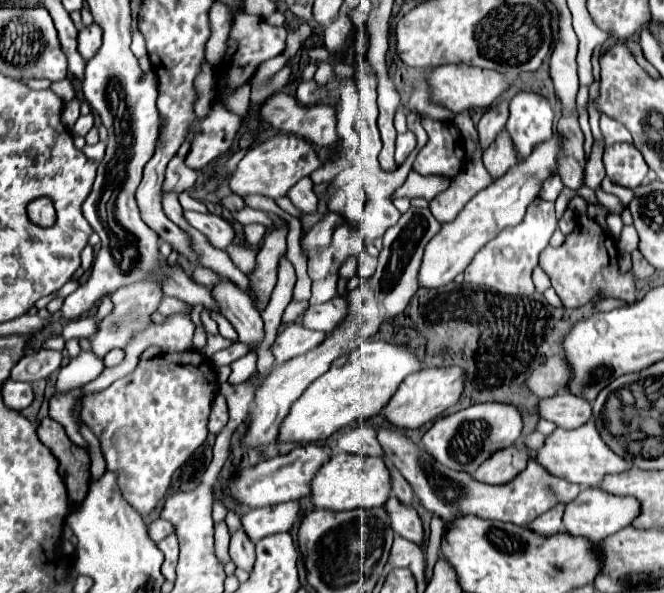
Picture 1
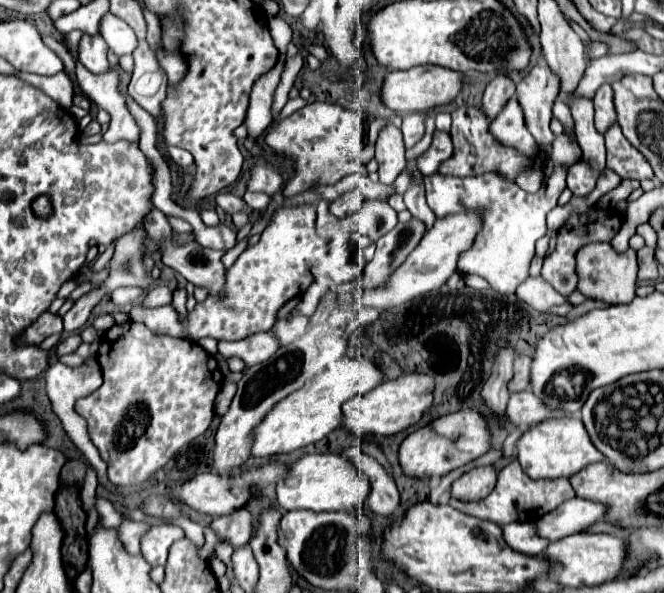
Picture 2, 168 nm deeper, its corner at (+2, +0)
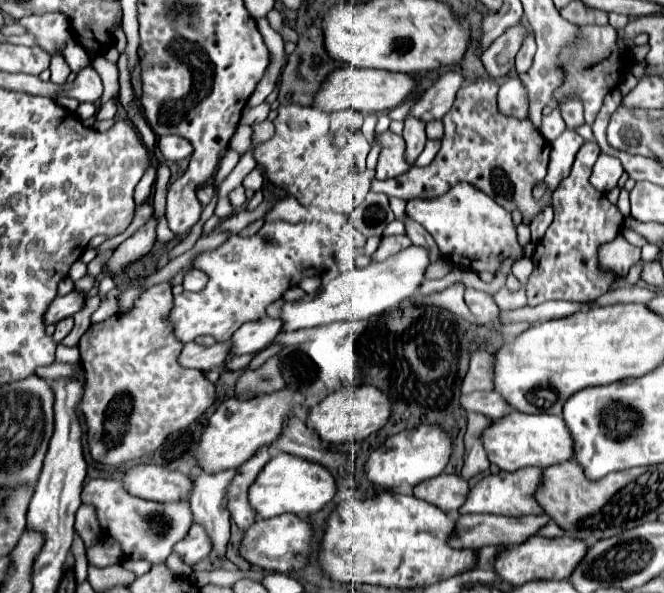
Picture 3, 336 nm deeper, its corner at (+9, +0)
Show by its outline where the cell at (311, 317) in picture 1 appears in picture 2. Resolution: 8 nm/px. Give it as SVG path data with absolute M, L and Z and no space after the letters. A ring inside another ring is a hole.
M293 315L293 317L287 317L287 319L279 319L273 327L275 335L279 337L281 345L287 345L287 343L293 343L295 339L303 337L311 327L311 321L307 315Z

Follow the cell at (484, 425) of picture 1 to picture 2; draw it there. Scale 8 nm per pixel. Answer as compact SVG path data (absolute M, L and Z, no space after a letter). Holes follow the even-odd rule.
M461 409L435 419L433 423L413 431L399 447L399 463L407 475L413 477L441 477L453 469L465 467L491 449L491 429L487 429L487 415L477 409Z

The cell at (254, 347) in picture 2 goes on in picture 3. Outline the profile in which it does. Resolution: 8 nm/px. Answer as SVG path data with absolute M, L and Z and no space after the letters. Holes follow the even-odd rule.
M186 343L184 351L180 353L178 363L182 367L188 367L188 369L206 371L206 369L214 369L214 367L222 365L228 359L228 353L230 353L228 343L214 343L212 347Z

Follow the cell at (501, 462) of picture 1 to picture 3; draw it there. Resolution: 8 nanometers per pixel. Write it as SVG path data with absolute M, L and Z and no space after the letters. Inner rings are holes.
M442 473L434 479L418 483L414 487L414 495L426 503L442 507L444 513L456 513L466 501L468 483L458 475Z

